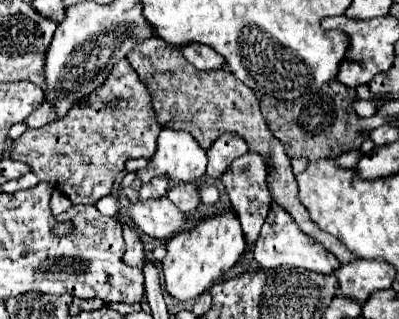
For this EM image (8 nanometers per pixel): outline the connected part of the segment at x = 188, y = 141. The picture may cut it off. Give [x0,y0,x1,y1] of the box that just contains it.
[137,128,205,184]

